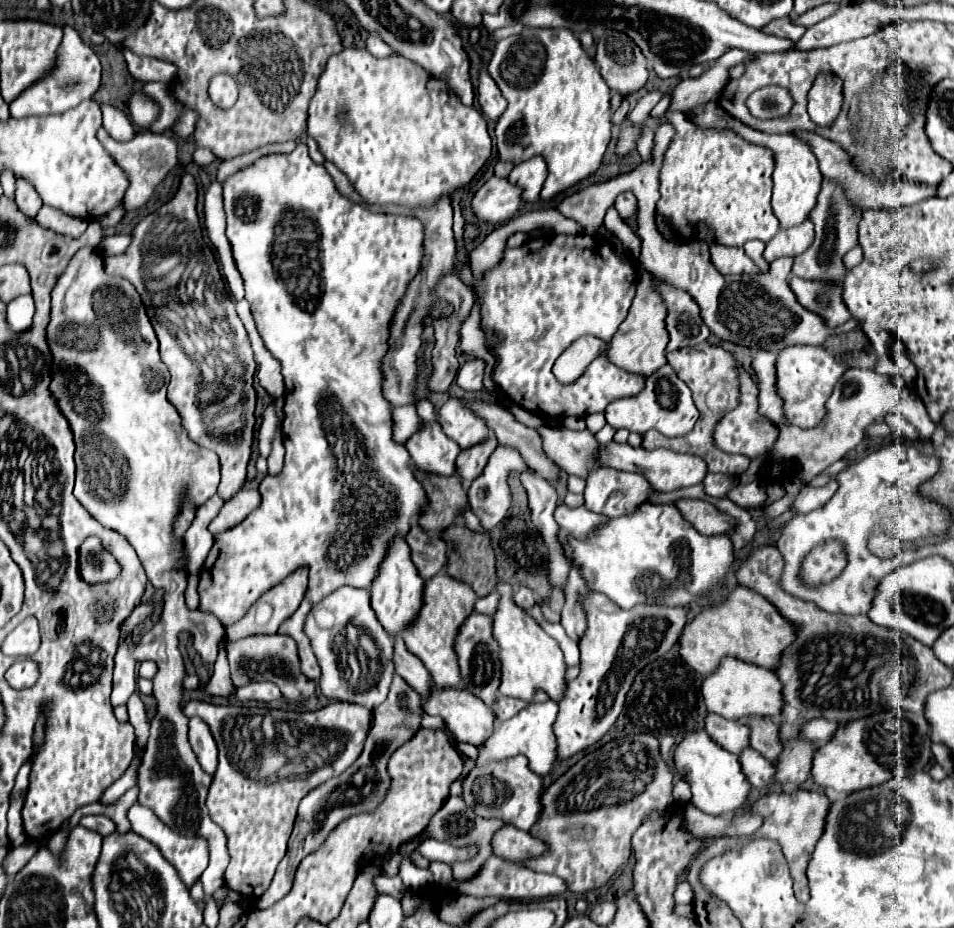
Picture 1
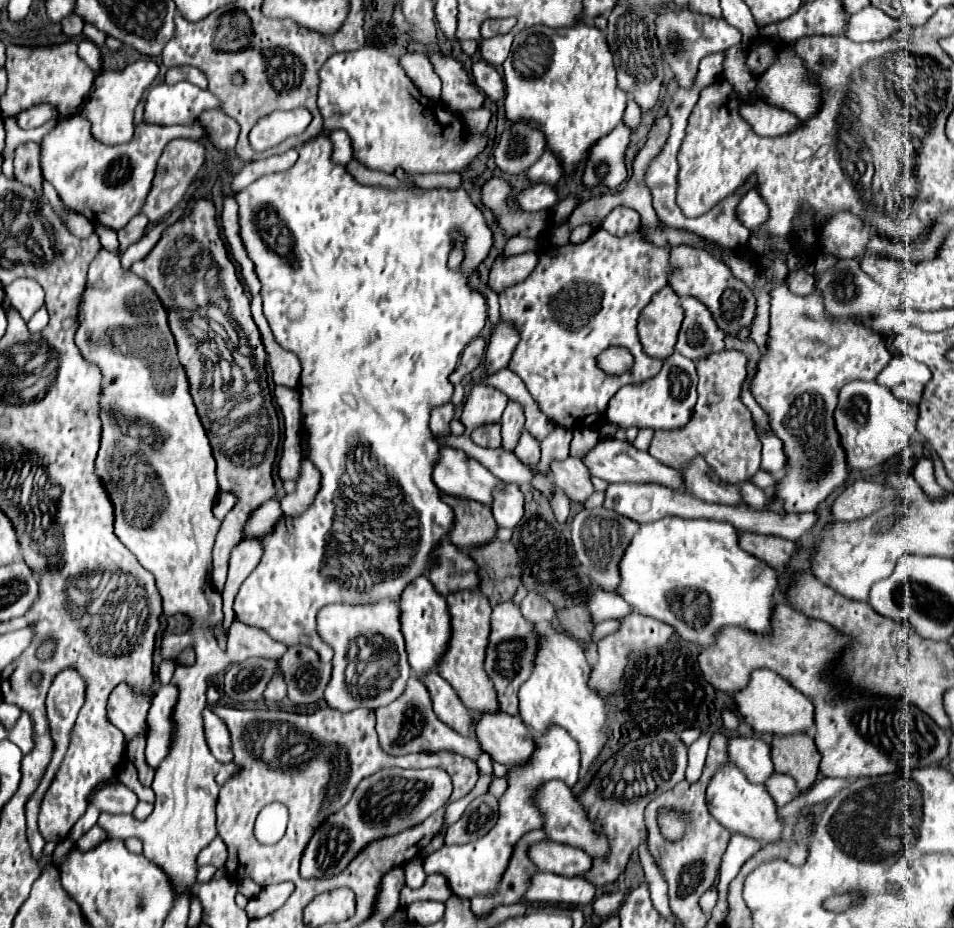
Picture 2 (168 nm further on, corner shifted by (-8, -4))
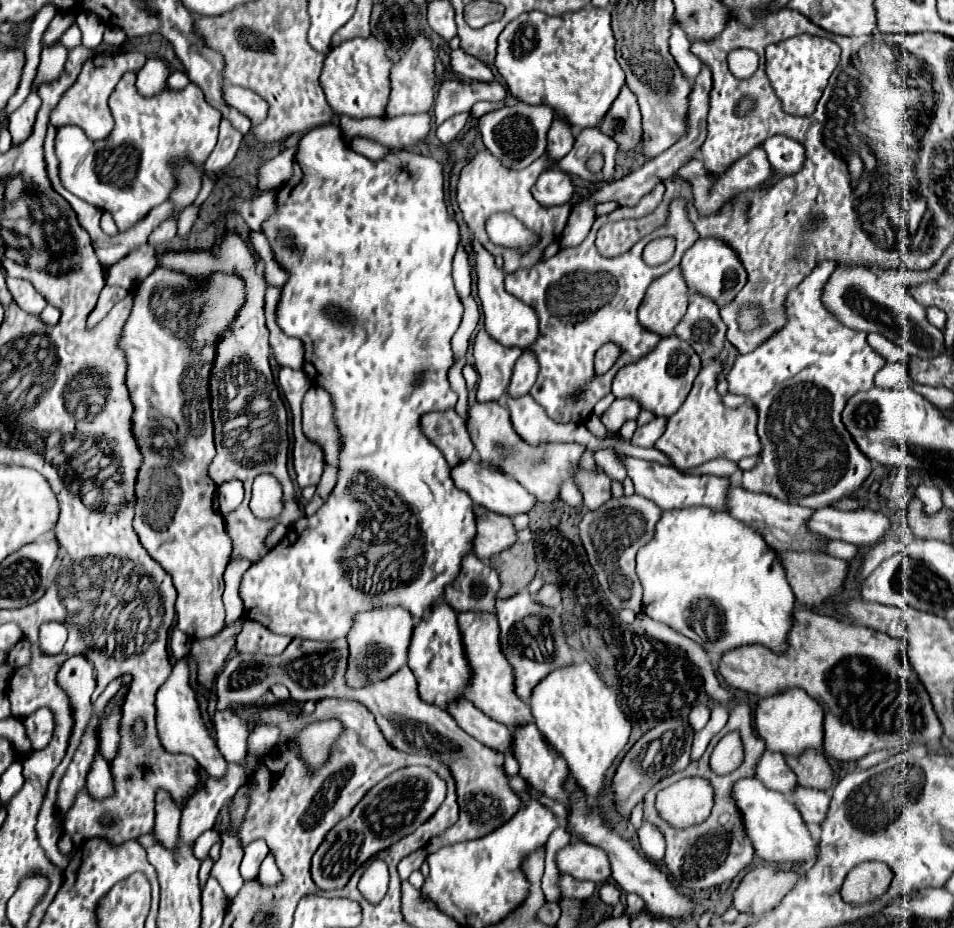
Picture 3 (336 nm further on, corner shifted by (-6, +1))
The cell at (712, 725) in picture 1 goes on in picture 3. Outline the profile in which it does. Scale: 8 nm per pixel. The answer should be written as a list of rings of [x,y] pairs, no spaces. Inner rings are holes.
[[[765,752],[757,764],[757,778],[771,790],[779,790],[783,794],[795,792],[797,776],[785,762],[785,758],[777,752]]]

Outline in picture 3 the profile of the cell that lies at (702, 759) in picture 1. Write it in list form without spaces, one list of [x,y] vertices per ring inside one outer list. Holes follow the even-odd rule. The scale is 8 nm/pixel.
[[[745,778],[735,784],[733,796],[735,796],[737,808],[745,816],[747,834],[753,840],[755,854],[761,860],[775,862],[775,864],[801,864],[809,868],[819,858],[817,840],[807,830],[801,818],[801,812],[795,808],[795,804],[785,794],[767,788],[757,778]]]

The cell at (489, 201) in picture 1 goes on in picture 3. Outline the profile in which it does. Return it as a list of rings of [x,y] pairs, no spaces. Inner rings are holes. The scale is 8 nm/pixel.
[[[551,168],[543,172],[533,188],[533,196],[539,200],[541,206],[559,206],[571,202],[575,192],[573,180],[567,172]]]

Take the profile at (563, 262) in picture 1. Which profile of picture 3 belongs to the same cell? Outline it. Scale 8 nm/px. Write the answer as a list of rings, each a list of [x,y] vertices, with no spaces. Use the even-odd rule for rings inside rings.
[[[659,184],[653,192],[645,194],[639,200],[639,204],[635,204],[631,208],[621,206],[609,214],[599,216],[595,220],[589,236],[583,240],[583,244],[579,244],[575,248],[561,248],[553,258],[543,260],[543,262],[535,264],[533,268],[521,268],[521,270],[505,276],[505,290],[509,294],[515,294],[521,302],[535,308],[539,314],[539,320],[541,320],[539,338],[531,346],[531,350],[537,354],[541,370],[539,370],[535,386],[531,388],[531,396],[535,398],[535,402],[539,402],[545,408],[547,416],[555,422],[583,424],[589,418],[589,414],[593,412],[593,406],[611,390],[611,380],[613,380],[615,372],[621,366],[635,362],[641,356],[645,356],[647,352],[651,352],[659,342],[659,334],[653,334],[651,330],[647,330],[639,324],[637,308],[645,296],[647,286],[655,278],[659,278],[665,272],[669,272],[671,268],[675,268],[681,262],[683,252],[687,248],[691,248],[695,244],[695,240],[699,238],[687,216],[687,202],[683,198],[673,198],[669,204],[667,224],[659,226],[655,232],[641,238],[631,250],[627,250],[625,254],[621,254],[617,258],[605,258],[597,252],[595,234],[609,220],[641,218],[641,216],[653,212],[663,198],[663,190],[665,190],[663,184]],[[661,236],[675,238],[677,248],[669,262],[651,268],[643,262],[641,254],[643,254],[643,248],[651,240],[661,238]],[[607,342],[617,344],[621,350],[621,356],[607,374],[595,376],[595,372],[591,370],[593,356]],[[575,390],[583,390],[583,406],[575,406],[573,402],[567,400]]]

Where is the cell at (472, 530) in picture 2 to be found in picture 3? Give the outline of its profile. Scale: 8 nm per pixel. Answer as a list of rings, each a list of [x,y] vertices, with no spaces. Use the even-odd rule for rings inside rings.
[[[483,506],[475,508],[477,514],[477,536],[473,540],[473,552],[481,560],[491,560],[499,552],[511,548],[517,542],[517,530],[511,518],[495,514]]]

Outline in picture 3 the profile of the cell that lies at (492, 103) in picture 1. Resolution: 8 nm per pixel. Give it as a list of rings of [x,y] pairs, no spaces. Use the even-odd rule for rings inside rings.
[[[461,48],[451,50],[451,68],[469,78],[469,80],[479,80],[479,82],[491,82],[495,76],[487,64],[483,64],[479,58],[465,54]]]

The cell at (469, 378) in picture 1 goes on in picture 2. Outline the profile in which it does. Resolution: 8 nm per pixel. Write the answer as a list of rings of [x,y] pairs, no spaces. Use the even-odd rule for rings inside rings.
[[[503,323],[495,329],[495,333],[489,339],[489,347],[485,351],[485,371],[487,375],[497,373],[499,369],[509,365],[511,353],[519,341],[519,333],[513,329],[513,325]]]

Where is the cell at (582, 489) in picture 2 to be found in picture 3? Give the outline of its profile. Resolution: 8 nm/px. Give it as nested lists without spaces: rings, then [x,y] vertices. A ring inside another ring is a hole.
[[[575,470],[573,480],[575,480],[577,488],[583,492],[585,506],[589,510],[603,506],[611,498],[611,478],[599,474],[597,470],[591,470],[591,472]]]

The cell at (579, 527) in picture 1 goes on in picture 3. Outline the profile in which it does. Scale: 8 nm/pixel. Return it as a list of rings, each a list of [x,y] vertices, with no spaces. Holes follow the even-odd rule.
[[[633,494],[611,498],[599,510],[587,512],[579,524],[579,534],[587,550],[589,564],[593,566],[597,580],[615,610],[629,608],[635,614],[641,612],[643,588],[635,574],[635,556],[639,548],[647,544],[647,540],[651,540],[651,536],[655,534],[655,524],[659,522],[659,516],[661,510],[651,500]]]

